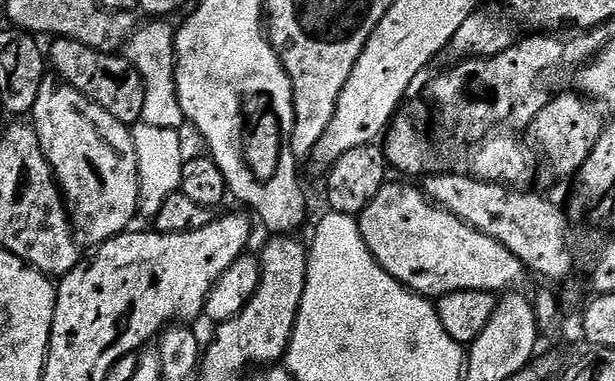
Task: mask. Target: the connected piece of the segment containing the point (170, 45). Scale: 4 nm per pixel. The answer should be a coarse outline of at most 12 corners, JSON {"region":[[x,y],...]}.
{"region":[[137,26],[126,58],[144,82],[142,121],[185,126],[176,92],[176,32]]}

